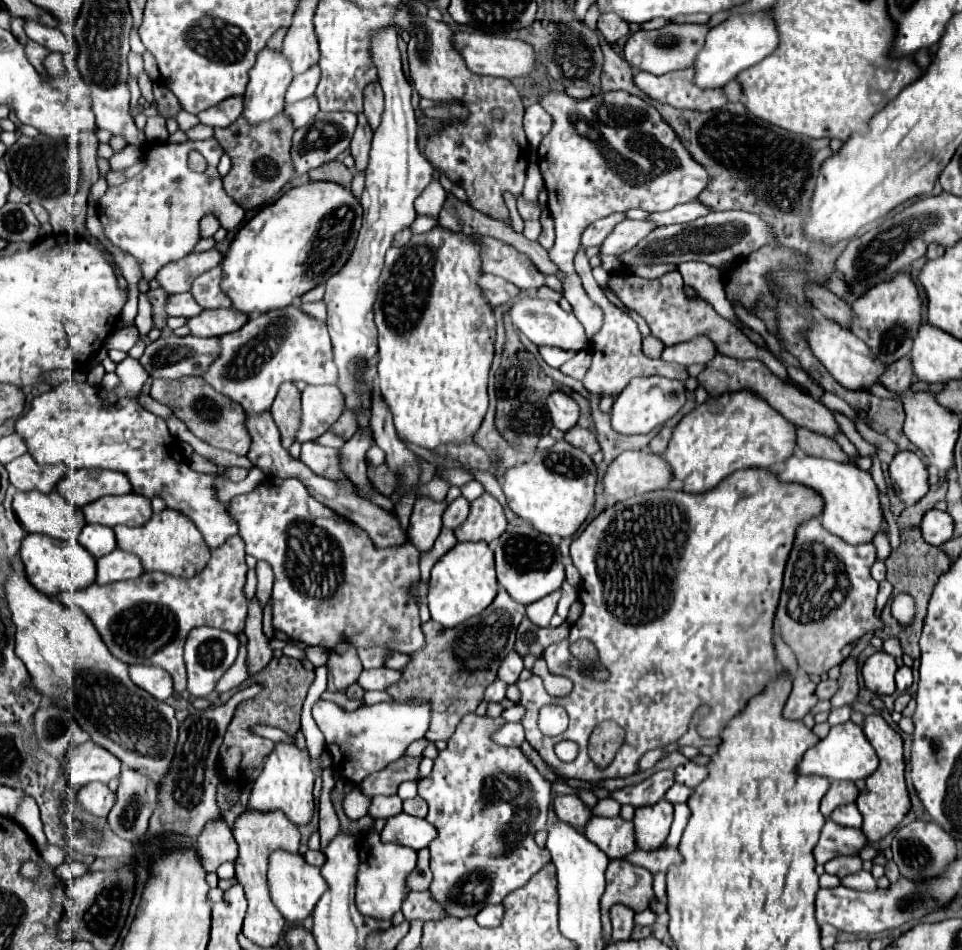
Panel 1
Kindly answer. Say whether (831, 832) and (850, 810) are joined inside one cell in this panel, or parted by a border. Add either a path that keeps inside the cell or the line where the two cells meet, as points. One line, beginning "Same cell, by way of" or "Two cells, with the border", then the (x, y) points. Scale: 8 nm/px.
Two cells, with the border (830, 818), (832, 821), (834, 821), (834, 823), (839, 823), (844, 827), (853, 827), (854, 829), (861, 829)

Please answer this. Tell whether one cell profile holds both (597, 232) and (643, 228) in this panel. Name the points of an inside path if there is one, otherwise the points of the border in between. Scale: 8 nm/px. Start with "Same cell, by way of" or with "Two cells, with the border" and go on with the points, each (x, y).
Two cells, with the border (600, 246), (606, 240), (606, 237), (608, 237), (608, 235), (612, 233), (614, 227), (618, 223), (621, 223), (623, 220), (626, 220), (627, 218)

